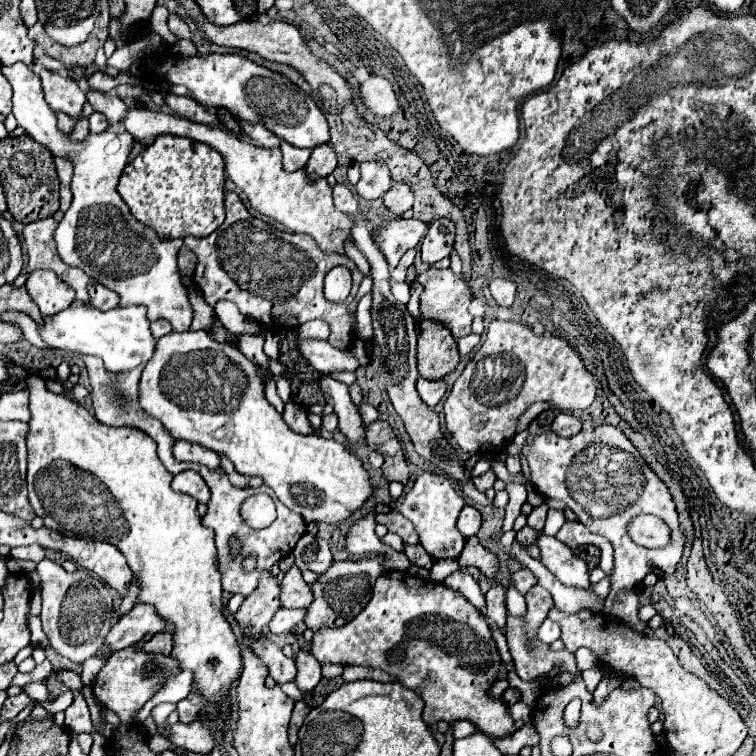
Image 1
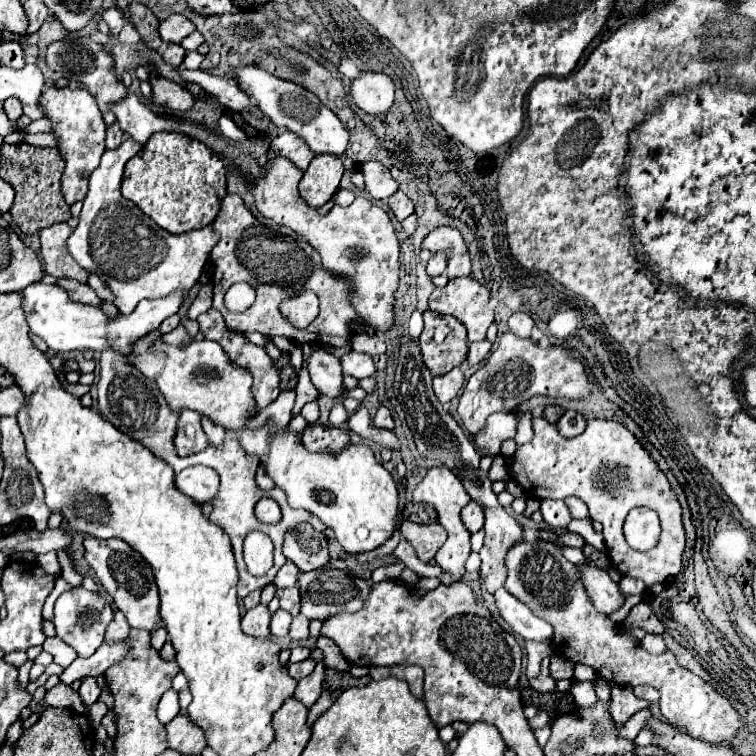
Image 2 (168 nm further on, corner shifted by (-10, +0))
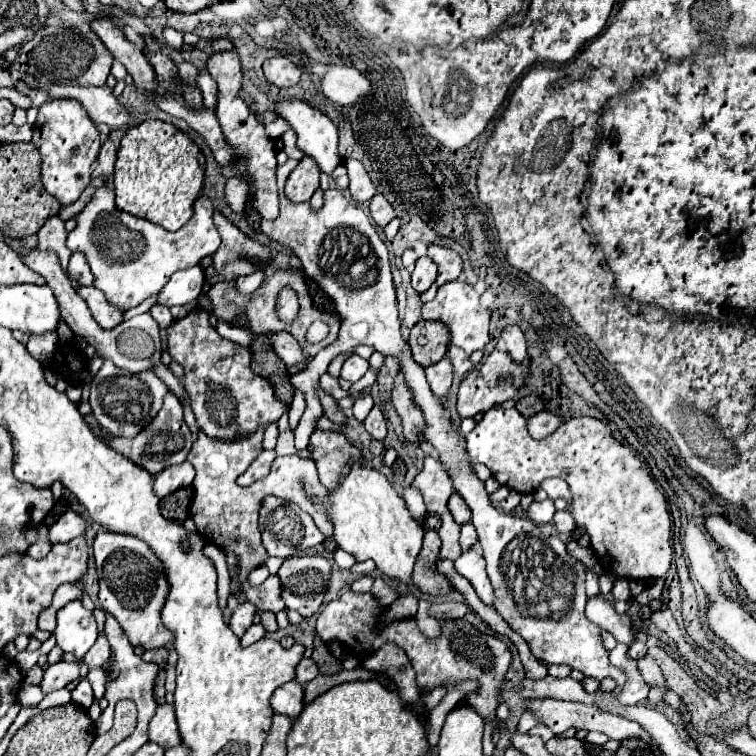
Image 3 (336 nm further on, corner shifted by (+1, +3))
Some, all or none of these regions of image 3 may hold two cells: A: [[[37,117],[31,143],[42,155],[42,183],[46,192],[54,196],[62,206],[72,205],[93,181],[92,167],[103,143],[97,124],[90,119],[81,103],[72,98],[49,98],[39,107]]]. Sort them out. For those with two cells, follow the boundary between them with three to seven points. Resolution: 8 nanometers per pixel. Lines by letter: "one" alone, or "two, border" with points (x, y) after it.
A: one

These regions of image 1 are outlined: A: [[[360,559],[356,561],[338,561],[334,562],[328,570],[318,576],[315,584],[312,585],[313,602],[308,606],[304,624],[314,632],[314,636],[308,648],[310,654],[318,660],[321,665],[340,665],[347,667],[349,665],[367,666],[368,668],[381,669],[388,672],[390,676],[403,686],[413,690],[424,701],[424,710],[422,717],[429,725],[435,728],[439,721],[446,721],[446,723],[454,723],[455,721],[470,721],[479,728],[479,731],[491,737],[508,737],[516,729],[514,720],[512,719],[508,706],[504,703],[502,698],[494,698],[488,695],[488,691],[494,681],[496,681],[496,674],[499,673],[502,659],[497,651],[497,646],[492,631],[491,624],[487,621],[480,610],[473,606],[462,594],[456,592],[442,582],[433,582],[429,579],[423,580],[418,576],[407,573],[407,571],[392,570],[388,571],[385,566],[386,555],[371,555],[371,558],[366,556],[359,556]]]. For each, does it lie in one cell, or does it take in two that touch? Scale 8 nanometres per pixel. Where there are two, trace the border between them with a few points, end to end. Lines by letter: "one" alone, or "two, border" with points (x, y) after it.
A: two, border (387, 570), (375, 579), (370, 598), (356, 616), (339, 627), (322, 628), (314, 633)

